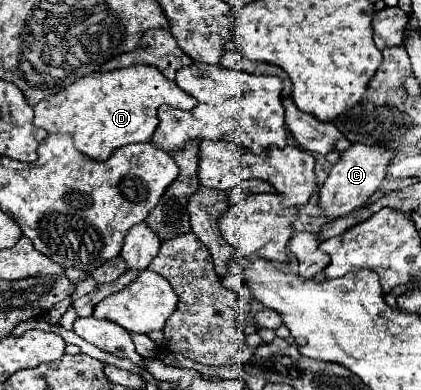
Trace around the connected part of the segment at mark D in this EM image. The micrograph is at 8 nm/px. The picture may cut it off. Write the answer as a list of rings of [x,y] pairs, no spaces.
[[[139,64],[139,66],[127,66],[119,70],[109,70],[109,72],[93,72],[77,78],[73,84],[63,88],[61,92],[41,100],[35,106],[35,126],[45,128],[49,134],[53,132],[67,132],[73,136],[75,146],[91,156],[93,160],[107,160],[115,148],[133,144],[133,142],[147,142],[155,128],[157,128],[157,108],[161,104],[169,104],[181,110],[193,110],[197,106],[195,98],[191,98],[187,92],[183,92],[173,80],[167,80],[155,66]]]

